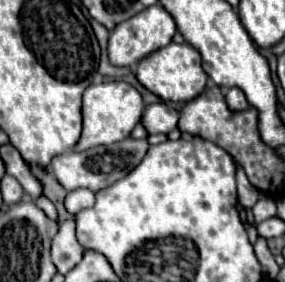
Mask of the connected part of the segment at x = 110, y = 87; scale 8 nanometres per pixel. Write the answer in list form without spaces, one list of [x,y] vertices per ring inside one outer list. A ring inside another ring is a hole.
[[[102,82],[88,86],[82,96],[82,116],[84,116],[82,138],[74,150],[82,152],[94,146],[104,146],[128,138],[134,126],[140,122],[142,114],[144,114],[144,102],[134,86],[126,82]]]

